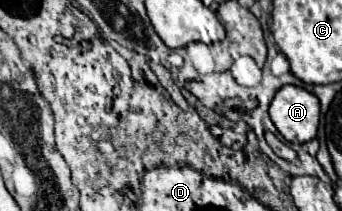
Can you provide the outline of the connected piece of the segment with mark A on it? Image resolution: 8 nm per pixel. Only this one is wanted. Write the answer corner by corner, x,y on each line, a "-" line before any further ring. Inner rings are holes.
282,86
270,104
270,118
284,140
304,144
316,138
320,102
300,86

